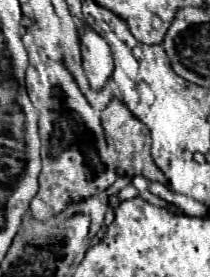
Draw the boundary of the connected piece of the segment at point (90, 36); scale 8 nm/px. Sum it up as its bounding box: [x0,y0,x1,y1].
[82,28,114,90]

